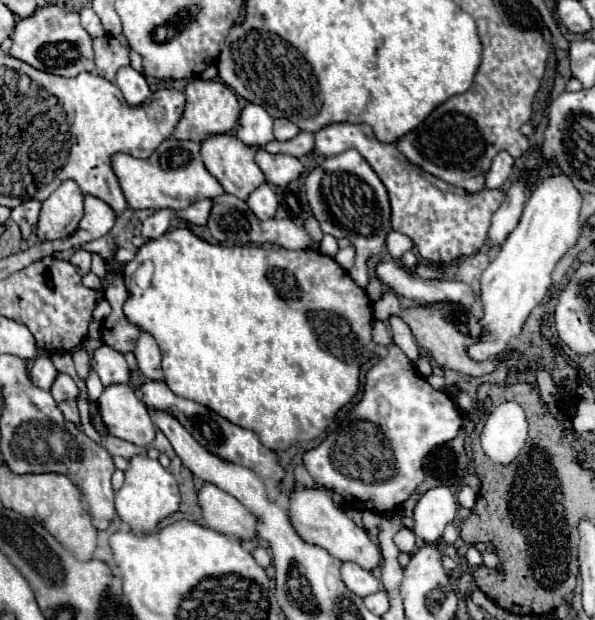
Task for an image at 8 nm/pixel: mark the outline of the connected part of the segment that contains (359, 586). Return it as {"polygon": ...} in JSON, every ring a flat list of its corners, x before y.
{"polygon":[[354,562,342,564,342,580,356,596,362,596,362,598,382,588,382,582,370,570,364,570]]}

